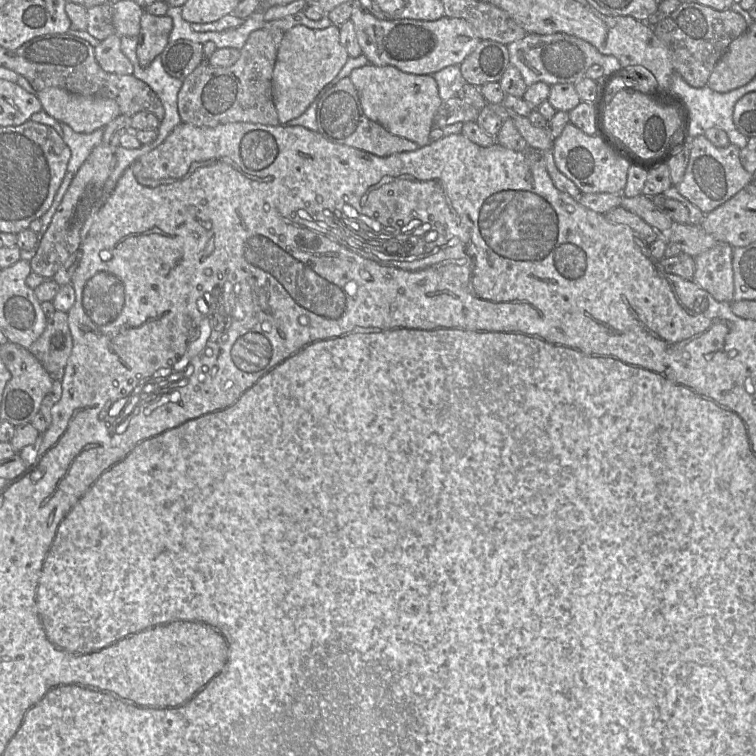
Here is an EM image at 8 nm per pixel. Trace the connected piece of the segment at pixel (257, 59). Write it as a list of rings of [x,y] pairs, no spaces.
[[[257,29],[240,49],[238,60],[231,66],[209,65],[206,61],[183,79],[177,97],[181,121],[200,127],[213,127],[232,122],[249,122],[276,126],[278,114],[273,100],[273,70],[278,48],[285,32]]]

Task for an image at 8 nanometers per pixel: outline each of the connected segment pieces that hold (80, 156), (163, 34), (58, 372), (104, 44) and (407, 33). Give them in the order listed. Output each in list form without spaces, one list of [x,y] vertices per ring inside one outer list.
[[[59,122],[63,130],[63,141],[70,148],[71,156],[67,164],[67,172],[75,174],[86,161],[92,150],[103,138],[103,128],[91,133],[77,133],[69,125]]]
[[[146,11],[143,12],[136,47],[137,58],[141,66],[148,66],[164,50],[169,42],[172,27],[171,17],[155,16]]]
[[[56,310],[47,317],[43,333],[28,350],[43,365],[52,380],[61,381],[72,348],[67,313]]]
[[[116,33],[100,41],[94,48],[95,59],[106,72],[131,75],[133,65],[122,53],[120,43],[120,37]]]
[[[355,9],[351,21],[362,53],[371,64],[390,65],[411,74],[433,75],[448,66],[460,65],[481,41],[473,27],[461,18],[382,20],[364,9]]]

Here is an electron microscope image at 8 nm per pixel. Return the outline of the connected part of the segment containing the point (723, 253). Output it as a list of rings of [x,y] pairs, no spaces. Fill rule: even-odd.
[[[717,243],[694,257],[695,273],[692,280],[717,301],[734,301],[733,250],[728,244]]]

